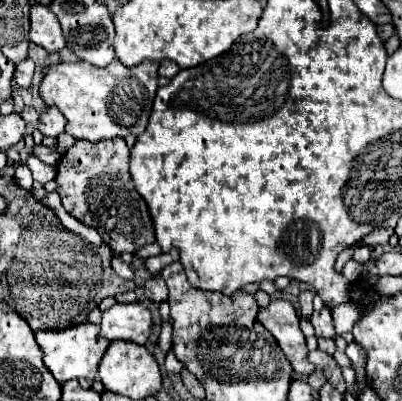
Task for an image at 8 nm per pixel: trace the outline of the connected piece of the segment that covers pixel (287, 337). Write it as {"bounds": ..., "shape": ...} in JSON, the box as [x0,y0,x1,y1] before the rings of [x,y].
{"bounds":[258,299,314,375],"shape":[[[286,299],[272,301],[266,309],[258,311],[258,321],[274,335],[280,349],[284,351],[286,359],[292,363],[294,371],[300,375],[310,375],[314,371],[314,365],[306,359],[308,347],[306,337],[300,331],[300,319],[296,315],[296,309]]]}

